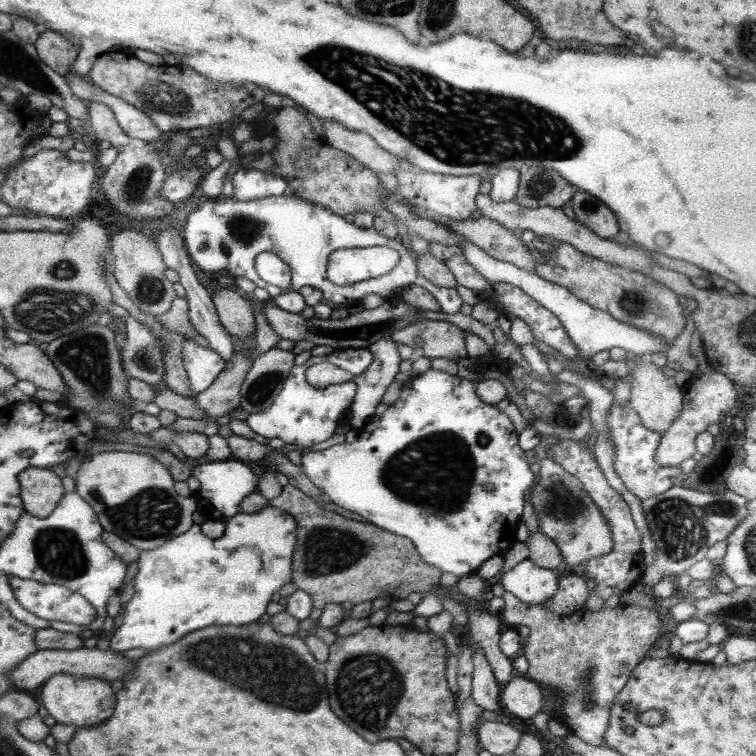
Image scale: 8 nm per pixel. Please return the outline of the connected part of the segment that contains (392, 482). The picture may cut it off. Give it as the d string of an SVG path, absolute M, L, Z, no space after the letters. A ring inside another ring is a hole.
M430 368L424 374L414 375L410 378L401 390L400 396L389 405L384 413L375 418L369 427L362 429L354 442L344 441L320 451L303 451L301 469L315 484L316 488L322 490L334 504L364 516L364 520L368 520L368 522L372 522L384 530L390 530L394 534L410 539L416 545L421 560L424 560L426 564L435 566L442 573L447 572L456 576L474 574L491 556L503 556L517 542L516 528L521 522L520 516L523 513L524 491L532 482L537 481L530 471L526 454L518 445L519 430L514 428L512 420L506 416L506 413L500 412L495 405L480 400L478 393L476 393L474 381L458 377L456 374Z

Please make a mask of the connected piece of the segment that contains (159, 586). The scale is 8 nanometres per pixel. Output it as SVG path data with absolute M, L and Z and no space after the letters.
M266 504L260 512L238 512L231 516L226 520L225 531L220 538L204 536L200 524L194 523L186 532L158 548L141 551L138 574L134 579L134 596L124 606L122 626L112 635L110 647L115 651L160 648L206 626L240 626L256 622L266 613L273 594L291 583L291 558L298 541L297 528L296 520L288 512Z

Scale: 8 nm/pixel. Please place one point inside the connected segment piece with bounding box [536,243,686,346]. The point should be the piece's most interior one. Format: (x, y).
(631, 297)

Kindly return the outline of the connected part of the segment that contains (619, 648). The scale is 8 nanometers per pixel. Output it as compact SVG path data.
M505 592L502 599L505 602L501 612L504 622L512 625L512 628L524 625L529 629L529 636L523 646L524 656L529 664L524 676L558 694L558 718L568 726L570 733L588 744L594 746L602 744L614 700L618 692L626 686L634 667L654 649L654 644L660 636L663 616L666 613L621 603L616 608L604 607L597 612L582 609L578 614L558 616L542 605L523 604L516 596L508 592Z

